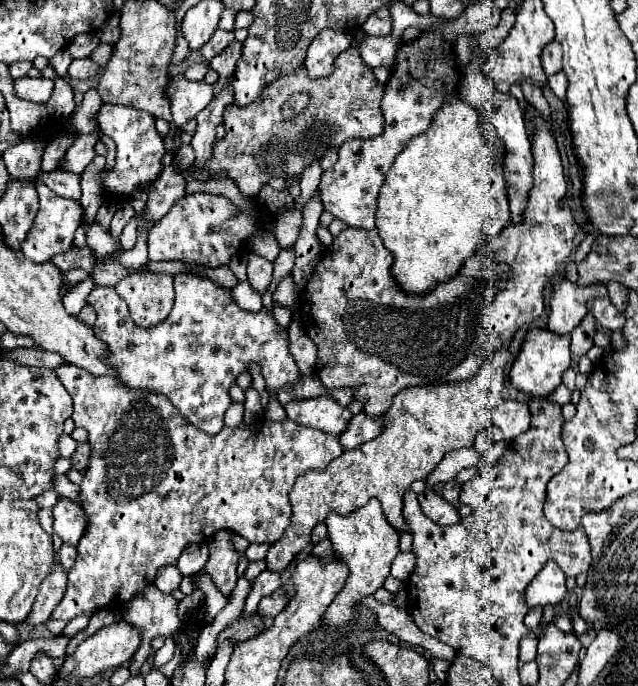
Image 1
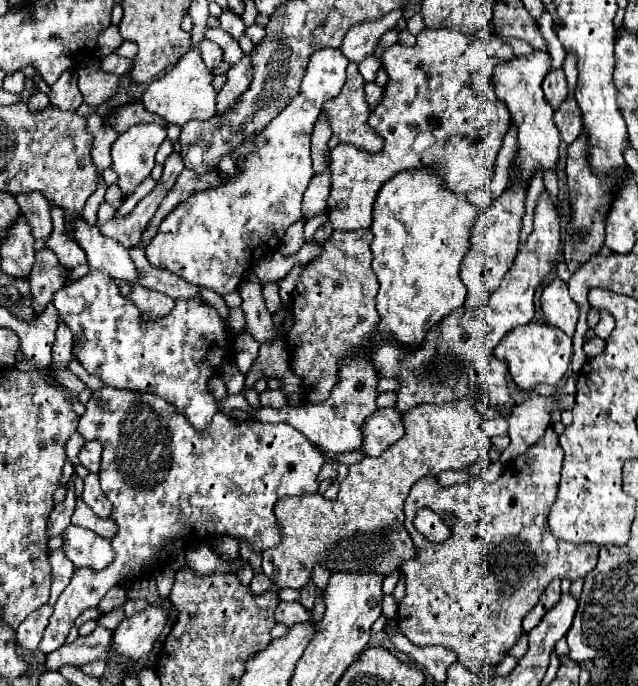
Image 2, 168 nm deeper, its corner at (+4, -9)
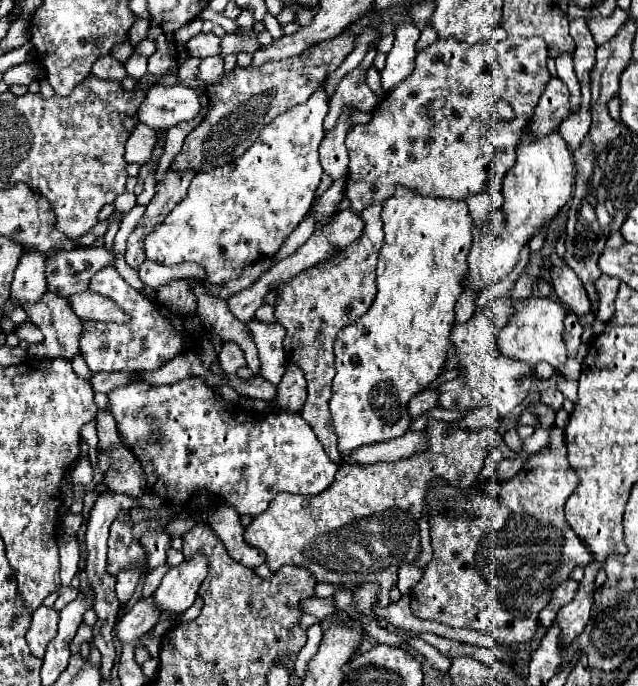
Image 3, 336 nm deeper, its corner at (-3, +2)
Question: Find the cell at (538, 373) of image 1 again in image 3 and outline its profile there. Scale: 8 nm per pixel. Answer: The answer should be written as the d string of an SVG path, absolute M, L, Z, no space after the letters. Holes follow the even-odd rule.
M531 297L531 301L515 305L513 315L515 317L511 319L511 323L505 325L505 329L501 329L501 335L497 335L497 347L501 349L501 353L517 357L531 367L545 361L557 369L567 361L567 347L563 341L565 309L557 301L545 297Z

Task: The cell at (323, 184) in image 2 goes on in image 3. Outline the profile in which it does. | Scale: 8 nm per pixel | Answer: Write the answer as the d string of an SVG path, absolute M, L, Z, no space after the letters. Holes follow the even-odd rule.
M349 111L343 113L341 121L335 125L333 131L325 135L325 139L319 145L319 161L323 171L333 179L343 179L347 173L347 147L345 147L345 135L351 129L349 121Z

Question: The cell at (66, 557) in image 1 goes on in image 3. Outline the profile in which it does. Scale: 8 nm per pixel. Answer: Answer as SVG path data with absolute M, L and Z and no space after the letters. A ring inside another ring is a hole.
M62 587L59 597L54 603L54 608L60 612L65 605L76 599L79 590L73 587Z

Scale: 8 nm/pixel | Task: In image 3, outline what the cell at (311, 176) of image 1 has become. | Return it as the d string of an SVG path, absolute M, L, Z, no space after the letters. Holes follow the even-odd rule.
M373 49L373 53L369 53L369 57L365 57L365 61L361 61L361 65L351 73L347 73L337 85L335 95L329 101L329 111L325 115L325 131L331 131L337 125L345 109L353 107L353 109L365 109L365 113L371 113L381 101L381 97L377 97L377 93L365 83L365 71L373 63L375 53L377 51Z

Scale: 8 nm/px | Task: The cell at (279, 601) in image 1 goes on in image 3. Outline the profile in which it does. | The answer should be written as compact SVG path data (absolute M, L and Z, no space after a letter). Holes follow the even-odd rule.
M315 595L307 597L307 599L301 601L301 611L315 615L317 619L325 619L327 615L331 615L335 611L333 597L329 597L329 599L321 599L321 597L315 597Z

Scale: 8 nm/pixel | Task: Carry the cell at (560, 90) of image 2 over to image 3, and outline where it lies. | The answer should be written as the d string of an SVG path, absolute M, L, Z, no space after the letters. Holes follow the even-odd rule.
M551 77L531 119L533 135L545 135L559 127L569 115L569 89L559 77Z

